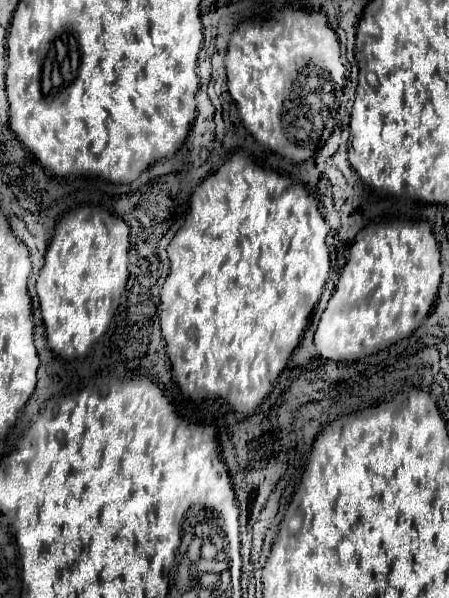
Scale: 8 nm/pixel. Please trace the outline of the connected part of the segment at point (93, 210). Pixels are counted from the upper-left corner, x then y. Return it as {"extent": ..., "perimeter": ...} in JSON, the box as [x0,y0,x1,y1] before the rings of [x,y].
{"extent":[36,205,130,357],"perimeter":[[[85,205],[68,213],[54,231],[52,243],[46,251],[44,267],[40,269],[36,291],[40,297],[42,321],[46,327],[48,347],[60,357],[86,357],[96,341],[102,339],[106,329],[110,327],[114,313],[120,305],[120,297],[126,289],[128,281],[128,249],[130,249],[130,227],[120,219],[110,215],[99,205]]]}

